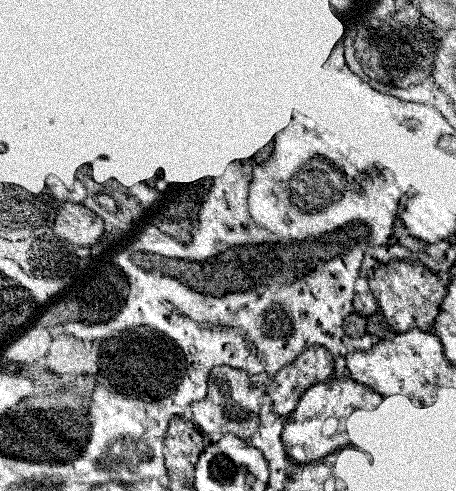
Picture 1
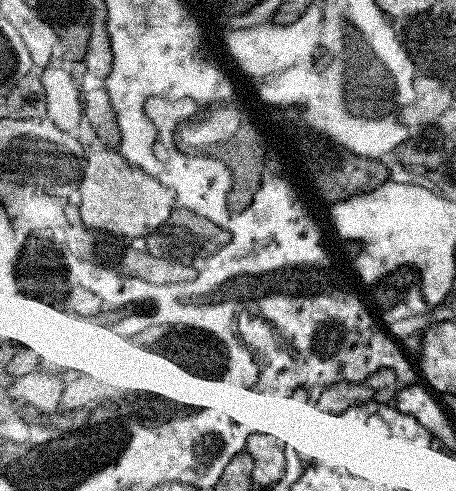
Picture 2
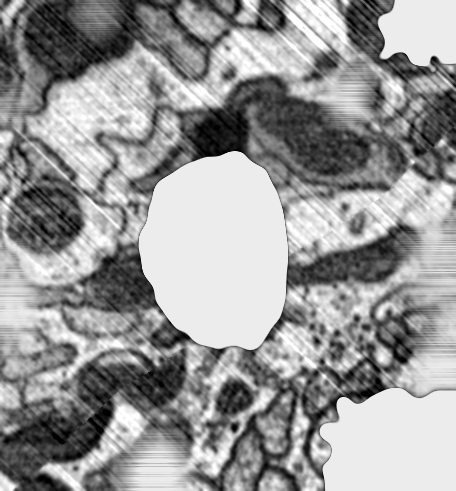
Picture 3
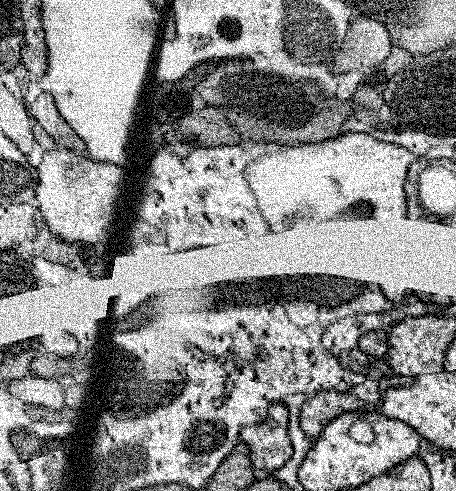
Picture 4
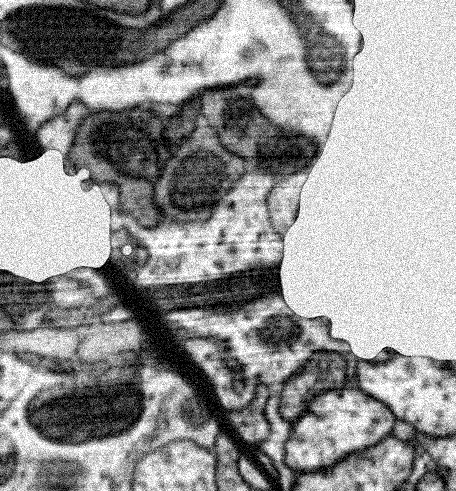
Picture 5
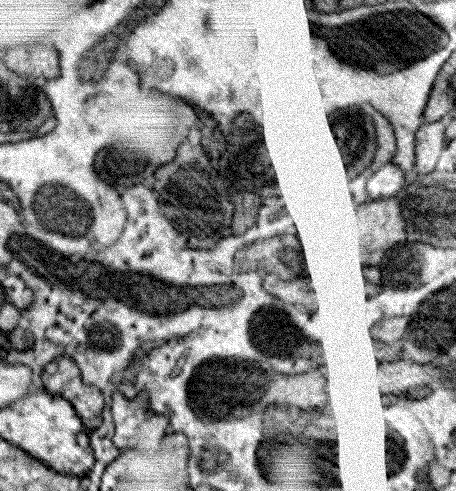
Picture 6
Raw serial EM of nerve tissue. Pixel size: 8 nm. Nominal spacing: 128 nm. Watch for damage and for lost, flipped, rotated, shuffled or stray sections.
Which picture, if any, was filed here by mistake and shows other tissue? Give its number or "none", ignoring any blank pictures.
none

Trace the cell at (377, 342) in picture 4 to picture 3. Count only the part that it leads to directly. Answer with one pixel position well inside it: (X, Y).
(420, 324)

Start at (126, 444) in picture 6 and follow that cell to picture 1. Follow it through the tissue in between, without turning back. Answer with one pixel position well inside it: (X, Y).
(233, 403)

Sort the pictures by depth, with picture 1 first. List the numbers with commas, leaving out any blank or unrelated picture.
1, 6, 5, 2, 4, 3

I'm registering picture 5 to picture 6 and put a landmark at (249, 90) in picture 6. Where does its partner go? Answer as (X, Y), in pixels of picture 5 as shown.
(143, 73)

